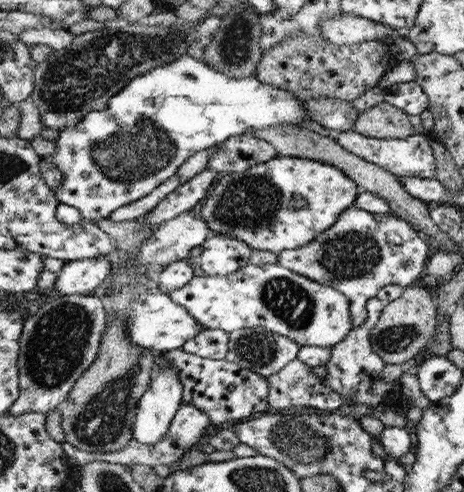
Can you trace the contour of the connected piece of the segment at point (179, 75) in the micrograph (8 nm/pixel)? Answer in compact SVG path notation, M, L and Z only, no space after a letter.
M187 53L131 79L109 101L109 109L93 111L79 125L66 128L57 140L57 153L47 158L65 172L65 181L56 190L61 203L79 208L86 218L107 219L115 209L149 195L179 170L193 153L281 123L303 128L307 119L311 119L309 110L293 92L273 87L255 77L231 79Z

